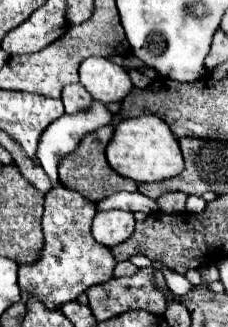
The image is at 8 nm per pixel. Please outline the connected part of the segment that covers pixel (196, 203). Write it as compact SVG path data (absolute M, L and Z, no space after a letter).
M189 196L187 204L185 204L185 210L191 212L191 214L197 214L197 212L203 212L205 206L207 206L207 202L201 196Z

